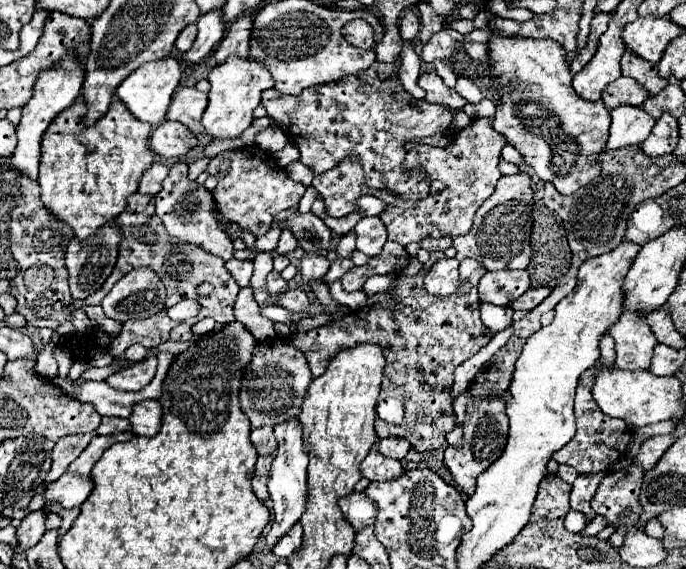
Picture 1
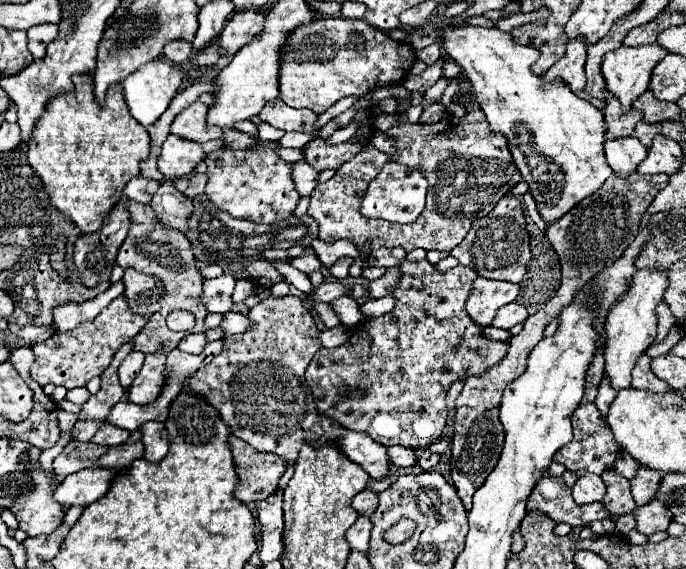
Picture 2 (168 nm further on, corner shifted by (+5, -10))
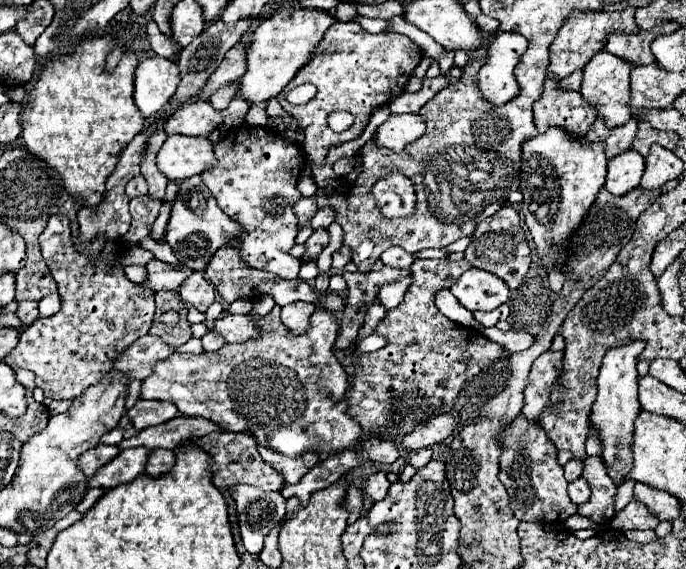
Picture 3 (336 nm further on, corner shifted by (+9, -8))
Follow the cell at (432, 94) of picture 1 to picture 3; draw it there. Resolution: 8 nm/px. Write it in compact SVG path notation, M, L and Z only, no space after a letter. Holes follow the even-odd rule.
M390 115L376 131L376 147L400 153L406 145L424 133L424 119L420 115Z

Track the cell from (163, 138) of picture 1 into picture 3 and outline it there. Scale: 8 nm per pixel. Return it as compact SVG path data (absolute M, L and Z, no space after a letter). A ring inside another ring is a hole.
M170 135L158 153L158 167L170 181L184 181L216 167L214 145L208 137Z

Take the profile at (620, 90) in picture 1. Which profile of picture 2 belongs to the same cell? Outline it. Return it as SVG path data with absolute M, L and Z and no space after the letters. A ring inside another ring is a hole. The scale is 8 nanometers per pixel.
M612 95L608 101L606 101L606 107L604 107L604 119L606 119L606 139L616 139L616 137L628 137L634 133L634 127L636 123L642 119L640 111L630 107L626 113L622 113L620 109L620 101L616 101L616 97Z

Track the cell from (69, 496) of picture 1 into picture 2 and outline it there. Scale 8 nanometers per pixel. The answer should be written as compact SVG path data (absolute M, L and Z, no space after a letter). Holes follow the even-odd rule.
M88 467L80 473L68 475L54 491L54 499L60 501L66 509L70 507L86 507L100 499L106 491L110 481L118 469L104 469L104 467Z

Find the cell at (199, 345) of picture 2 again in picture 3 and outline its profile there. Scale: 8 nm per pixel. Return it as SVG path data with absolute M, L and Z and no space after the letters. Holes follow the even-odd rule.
M212 331L212 333L206 333L202 337L202 345L204 345L204 351L218 351L218 349L222 349L226 345L226 341L218 333Z

